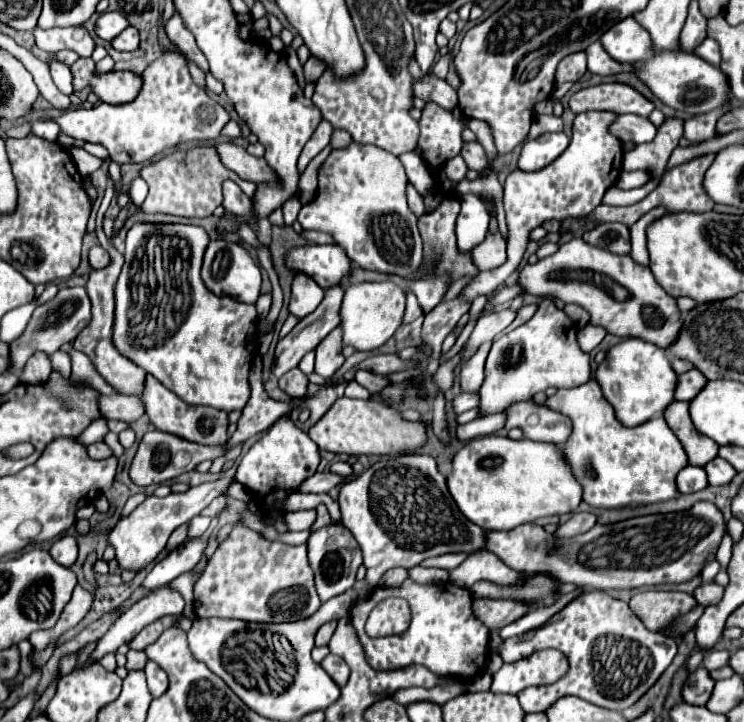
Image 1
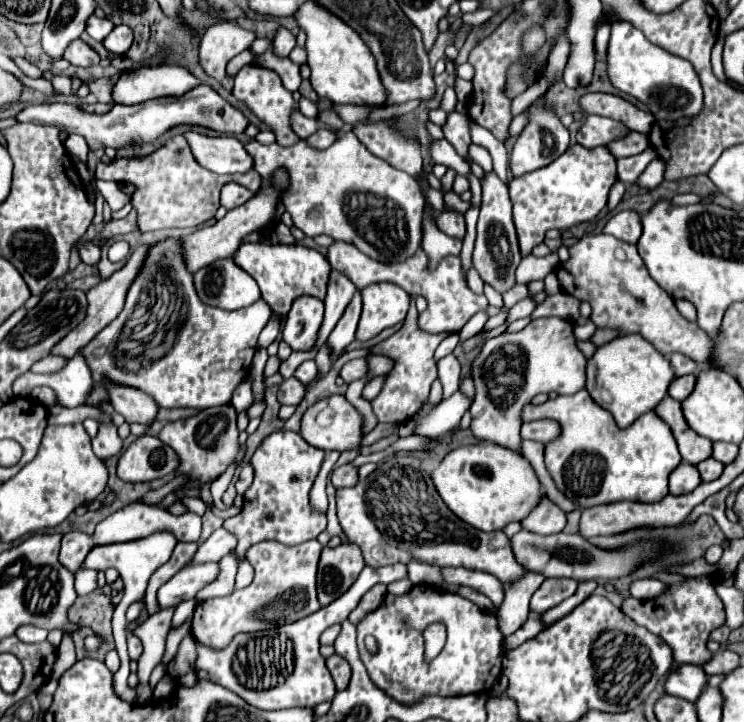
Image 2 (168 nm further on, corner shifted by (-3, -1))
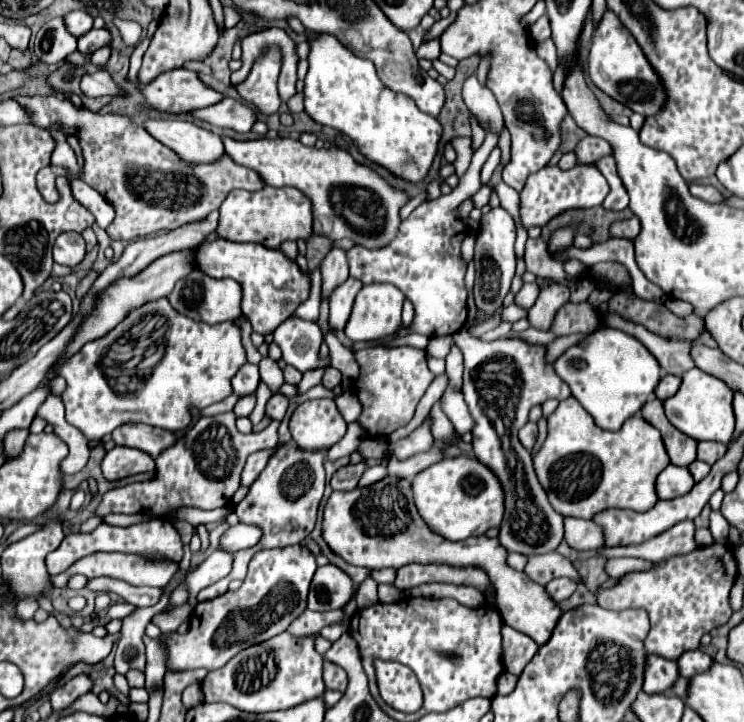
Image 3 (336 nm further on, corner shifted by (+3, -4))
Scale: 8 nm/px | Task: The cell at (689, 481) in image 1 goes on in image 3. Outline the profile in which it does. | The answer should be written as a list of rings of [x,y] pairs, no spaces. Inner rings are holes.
[[[667,465],[655,483],[657,495],[659,499],[675,499],[681,497],[685,493],[689,493],[693,489],[695,481],[689,473],[687,467],[677,467],[677,465]]]

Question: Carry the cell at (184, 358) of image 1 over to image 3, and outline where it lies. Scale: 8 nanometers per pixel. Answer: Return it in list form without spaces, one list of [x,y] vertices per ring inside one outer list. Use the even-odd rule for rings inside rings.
[[[167,297],[157,299],[129,311],[129,315],[113,331],[101,339],[85,343],[77,355],[61,363],[57,375],[67,379],[67,387],[63,391],[65,419],[81,429],[89,441],[101,441],[105,433],[111,433],[125,421],[163,427],[169,431],[187,429],[193,409],[203,409],[233,393],[231,379],[245,363],[247,355],[237,321],[217,325],[197,323],[179,311],[173,311]]]

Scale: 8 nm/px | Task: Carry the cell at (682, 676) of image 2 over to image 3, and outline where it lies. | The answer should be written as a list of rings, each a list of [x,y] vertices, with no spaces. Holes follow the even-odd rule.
[[[649,655],[643,691],[645,693],[667,693],[677,681],[677,677],[679,677],[679,671],[677,671],[675,661],[661,659],[657,655]]]

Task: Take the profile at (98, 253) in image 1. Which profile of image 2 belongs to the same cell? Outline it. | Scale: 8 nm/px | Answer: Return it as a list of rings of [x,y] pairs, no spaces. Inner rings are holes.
[[[89,240],[77,242],[75,246],[77,246],[77,252],[79,252],[81,262],[85,262],[85,264],[97,264],[97,262],[99,262],[99,256],[101,256],[99,246],[95,246],[95,244],[89,242]]]

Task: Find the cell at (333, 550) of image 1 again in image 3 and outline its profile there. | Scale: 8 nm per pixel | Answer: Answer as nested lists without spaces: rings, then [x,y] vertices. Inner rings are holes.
[[[333,563],[317,567],[309,589],[309,609],[331,611],[343,609],[355,591],[353,579]]]

